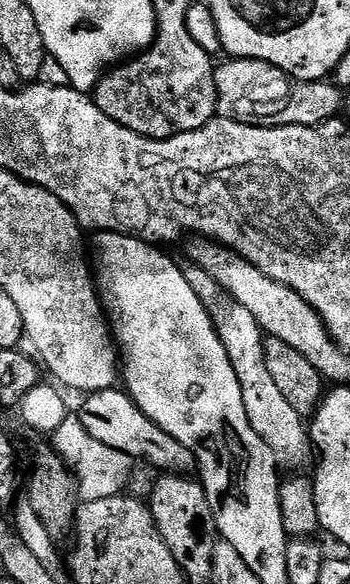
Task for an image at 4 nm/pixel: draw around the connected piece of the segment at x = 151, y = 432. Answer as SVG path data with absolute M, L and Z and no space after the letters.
M121 388L105 389L103 393L91 393L85 398L86 401L80 410L80 416L88 435L92 439L100 439L116 451L124 451L124 455L133 457L139 462L147 461L154 469L162 469L166 475L190 475L198 468L198 461L194 453L184 447L184 443L176 443L168 431L164 431L140 407L131 399L130 394Z

